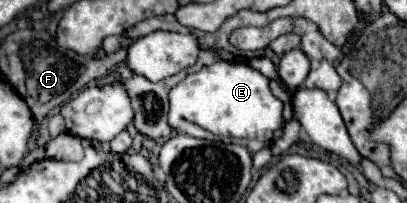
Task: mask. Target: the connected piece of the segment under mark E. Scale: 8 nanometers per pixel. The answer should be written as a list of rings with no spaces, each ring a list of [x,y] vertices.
[[[217,60],[201,72],[189,74],[169,92],[169,124],[177,132],[207,140],[247,146],[253,154],[269,148],[273,132],[283,128],[283,102],[273,96],[269,78],[249,64]]]

